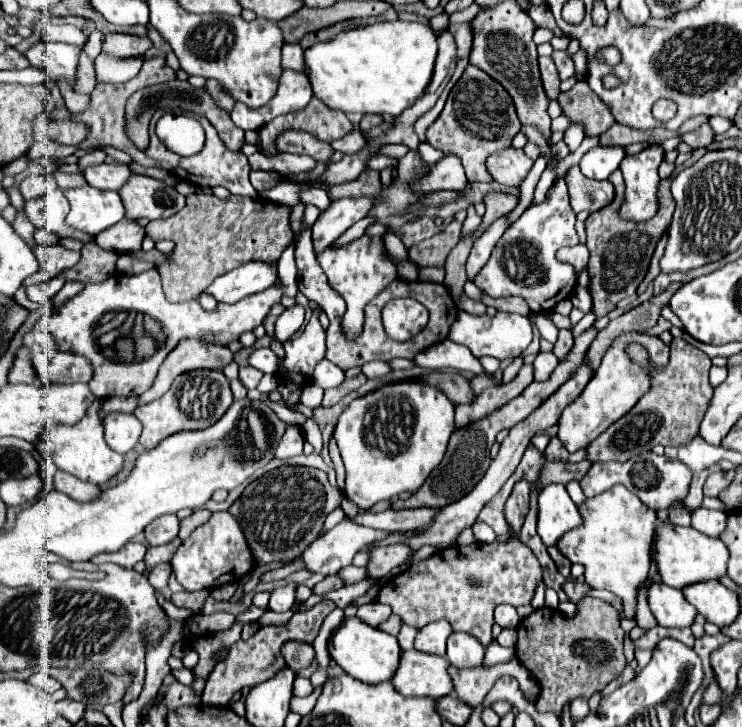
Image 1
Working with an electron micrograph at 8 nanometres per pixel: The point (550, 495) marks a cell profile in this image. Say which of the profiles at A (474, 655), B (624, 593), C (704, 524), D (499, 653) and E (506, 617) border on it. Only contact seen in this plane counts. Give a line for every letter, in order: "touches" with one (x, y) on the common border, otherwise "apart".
A: apart
B: touches (576, 528)
C: apart
D: apart
E: apart

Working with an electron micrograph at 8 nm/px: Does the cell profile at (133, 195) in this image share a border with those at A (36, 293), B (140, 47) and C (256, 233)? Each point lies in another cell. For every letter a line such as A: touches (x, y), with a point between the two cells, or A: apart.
A: apart
B: apart
C: touches (171, 215)

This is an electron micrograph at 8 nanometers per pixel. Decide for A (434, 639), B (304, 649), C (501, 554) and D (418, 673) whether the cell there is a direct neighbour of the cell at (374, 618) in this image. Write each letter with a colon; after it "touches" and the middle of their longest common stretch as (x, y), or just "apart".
A: apart
B: apart
C: touches (385, 604)
D: apart

